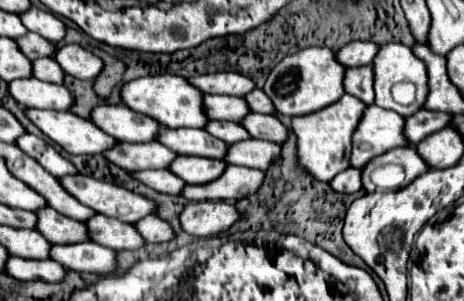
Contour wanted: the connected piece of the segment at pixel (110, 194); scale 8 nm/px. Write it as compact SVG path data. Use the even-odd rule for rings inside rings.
M76 173L76 175L64 175L58 181L82 205L94 209L96 213L116 217L124 223L136 223L136 219L142 219L154 213L156 209L154 201L136 195L124 187L118 187L114 183L98 181L94 177Z

